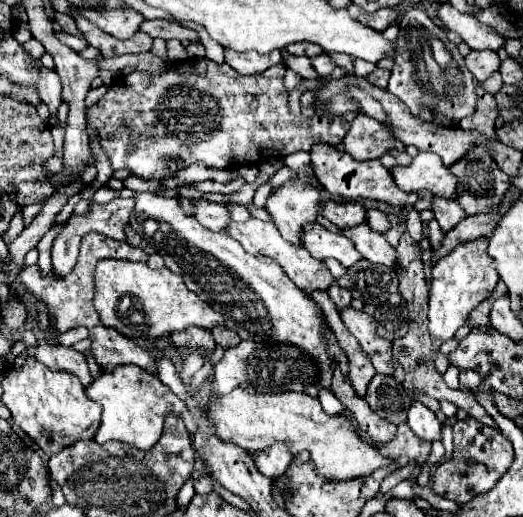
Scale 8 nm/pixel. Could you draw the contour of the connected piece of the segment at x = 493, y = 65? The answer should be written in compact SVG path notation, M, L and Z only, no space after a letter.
M470 51L464 57L464 61L466 61L468 71L478 81L486 81L500 67L500 59L498 59L498 55L494 51Z

